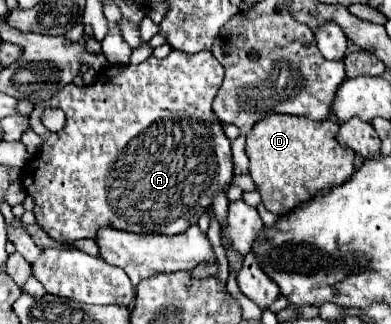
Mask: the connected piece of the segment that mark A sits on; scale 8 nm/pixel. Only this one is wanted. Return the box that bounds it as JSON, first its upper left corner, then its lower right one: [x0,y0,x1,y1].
[20,50,234,242]

